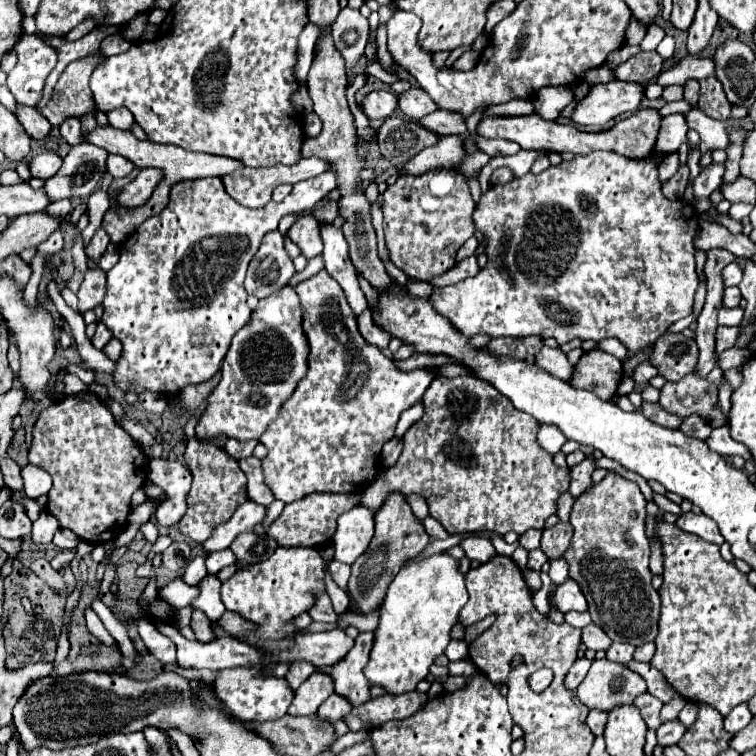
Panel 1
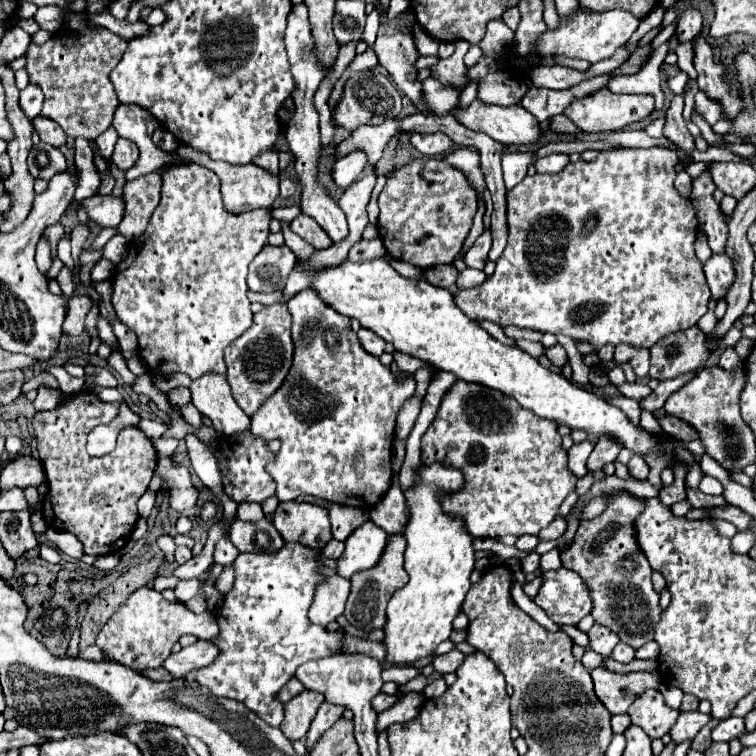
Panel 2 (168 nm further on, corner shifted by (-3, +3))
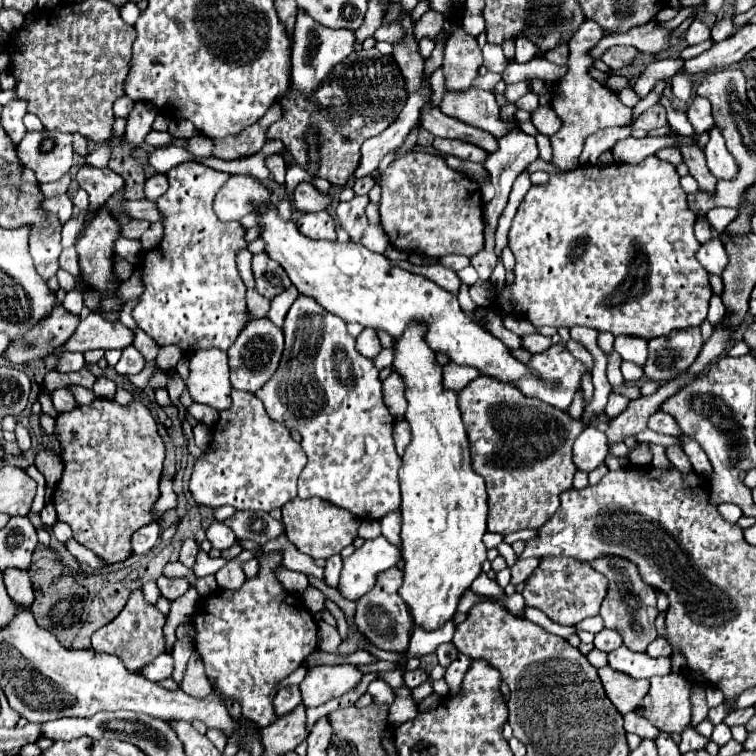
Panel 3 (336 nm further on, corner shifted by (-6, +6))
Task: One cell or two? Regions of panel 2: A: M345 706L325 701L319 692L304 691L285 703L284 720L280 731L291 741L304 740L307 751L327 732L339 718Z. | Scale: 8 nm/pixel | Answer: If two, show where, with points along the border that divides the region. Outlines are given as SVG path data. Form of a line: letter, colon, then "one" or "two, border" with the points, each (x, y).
A: two, border (324, 700), (309, 723), (304, 739)

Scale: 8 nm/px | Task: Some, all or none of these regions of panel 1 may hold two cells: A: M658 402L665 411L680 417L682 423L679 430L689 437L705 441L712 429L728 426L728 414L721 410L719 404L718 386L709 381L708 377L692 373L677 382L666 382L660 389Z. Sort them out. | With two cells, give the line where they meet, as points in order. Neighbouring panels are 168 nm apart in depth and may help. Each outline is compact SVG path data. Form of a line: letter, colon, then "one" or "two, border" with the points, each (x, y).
A: two, border (681, 419), (684, 416), (698, 414), (712, 428)

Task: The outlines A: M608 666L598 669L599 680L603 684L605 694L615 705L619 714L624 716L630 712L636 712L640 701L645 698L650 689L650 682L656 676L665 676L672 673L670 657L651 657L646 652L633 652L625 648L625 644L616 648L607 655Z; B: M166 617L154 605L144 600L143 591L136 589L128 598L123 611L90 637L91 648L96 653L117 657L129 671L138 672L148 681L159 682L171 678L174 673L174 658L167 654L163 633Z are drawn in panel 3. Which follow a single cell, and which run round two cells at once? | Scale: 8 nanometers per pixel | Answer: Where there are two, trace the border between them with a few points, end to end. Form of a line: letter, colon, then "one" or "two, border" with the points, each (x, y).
A: two, border (608, 667), (635, 678), (646, 678), (650, 681)
B: two, border (164, 652), (156, 656), (138, 672)

